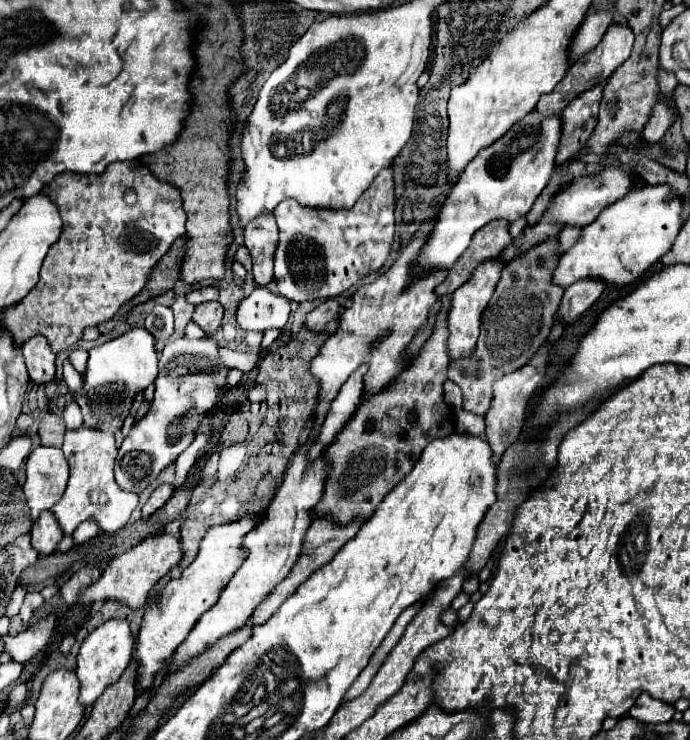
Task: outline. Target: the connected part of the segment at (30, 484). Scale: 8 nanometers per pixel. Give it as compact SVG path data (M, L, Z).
M52 446L34 448L26 460L26 482L22 486L26 502L32 510L32 520L38 520L40 512L50 510L62 498L66 484L68 484L68 462L66 462L62 450L52 448Z

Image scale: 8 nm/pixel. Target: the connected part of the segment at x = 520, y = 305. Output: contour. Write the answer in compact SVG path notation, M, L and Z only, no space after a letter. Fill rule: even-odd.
M558 238L534 246L524 256L512 260L500 276L500 282L482 314L480 338L472 358L452 360L448 366L448 378L460 386L464 396L464 410L484 416L490 406L492 378L504 376L526 364L548 338L554 314L560 306L564 290L552 284L552 272L558 264L556 256Z

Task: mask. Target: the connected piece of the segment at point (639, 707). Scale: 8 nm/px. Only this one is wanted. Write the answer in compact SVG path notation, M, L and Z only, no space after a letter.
M642 692L628 714L642 724L660 724L668 722L674 716L674 712L674 706L652 698L648 692Z

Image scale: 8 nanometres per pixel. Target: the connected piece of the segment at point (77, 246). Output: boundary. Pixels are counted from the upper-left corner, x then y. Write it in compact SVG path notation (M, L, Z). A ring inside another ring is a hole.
M140 160L114 162L102 174L92 176L64 172L54 182L50 182L42 194L50 196L60 208L64 230L42 264L40 282L36 288L32 288L32 292L20 304L8 308L2 314L2 320L6 322L6 328L12 332L18 346L22 346L32 336L42 334L48 338L52 352L58 354L82 340L84 328L108 322L122 304L130 302L144 290L156 262L180 236L184 236L188 216L182 206L180 190L172 184L156 180Z

